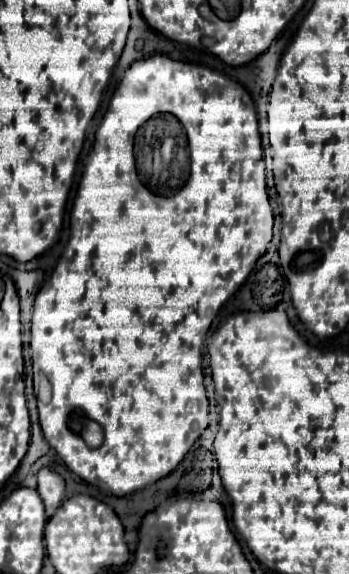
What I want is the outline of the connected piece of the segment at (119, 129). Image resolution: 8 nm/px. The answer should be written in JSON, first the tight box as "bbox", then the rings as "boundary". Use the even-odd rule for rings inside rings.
{"bbox":[30,55,282,497],"boundary":[[[150,55],[146,59],[134,61],[126,69],[126,73],[124,73],[124,77],[122,77],[112,101],[110,101],[110,107],[108,107],[102,123],[96,129],[94,145],[92,145],[90,155],[86,157],[82,179],[80,179],[78,193],[76,193],[74,207],[72,207],[70,241],[68,241],[52,277],[42,285],[42,289],[38,291],[36,301],[34,301],[30,347],[32,349],[34,393],[36,393],[36,399],[38,399],[40,425],[42,425],[42,433],[44,433],[46,441],[50,443],[50,447],[56,449],[56,453],[62,457],[62,461],[80,479],[84,479],[86,483],[98,485],[100,489],[104,489],[104,491],[108,491],[116,497],[130,495],[138,489],[144,489],[148,483],[154,483],[154,481],[166,477],[168,473],[172,473],[178,467],[178,463],[184,459],[184,455],[190,451],[190,447],[194,445],[196,439],[200,437],[200,433],[208,427],[208,399],[206,399],[206,389],[204,389],[204,383],[202,383],[204,375],[200,371],[202,369],[200,367],[200,361],[202,361],[200,353],[202,353],[204,337],[206,337],[206,333],[212,325],[212,319],[216,317],[218,309],[240,289],[240,285],[246,281],[252,267],[256,265],[258,257],[264,255],[266,247],[268,247],[266,252],[274,252],[271,263],[281,265],[279,262],[280,244],[276,245],[270,242],[273,235],[274,219],[276,216],[282,218],[282,204],[274,183],[274,151],[272,151],[270,145],[270,127],[268,127],[269,106],[265,105],[264,109],[257,110],[258,117],[256,117],[256,109],[254,109],[254,101],[252,101],[250,93],[240,83],[228,79],[226,75],[222,75],[214,69],[194,65],[194,63],[174,61],[166,55]],[[158,111],[170,111],[172,115],[178,115],[178,120],[186,127],[186,133],[188,133],[188,139],[190,139],[190,149],[186,153],[184,151],[172,153],[168,163],[162,161],[162,169],[150,169],[150,173],[142,175],[138,171],[138,167],[134,165],[132,149],[134,149],[135,136],[138,127],[142,123],[146,123],[146,119],[150,119],[150,115],[158,115]],[[74,415],[84,415],[84,417],[96,421],[104,429],[104,443],[100,447],[96,447],[96,449],[88,447],[84,443],[84,439],[74,431],[74,425],[72,425]]]}

